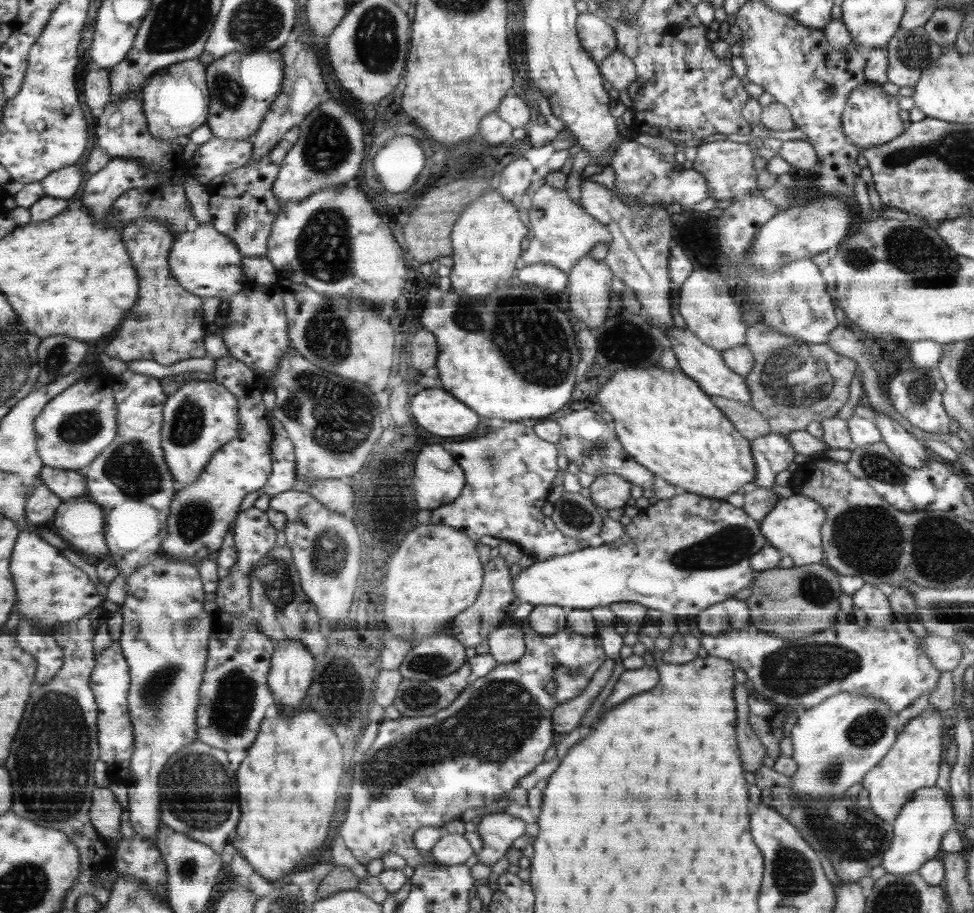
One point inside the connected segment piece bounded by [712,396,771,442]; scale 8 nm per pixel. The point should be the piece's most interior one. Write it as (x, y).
(752, 424)

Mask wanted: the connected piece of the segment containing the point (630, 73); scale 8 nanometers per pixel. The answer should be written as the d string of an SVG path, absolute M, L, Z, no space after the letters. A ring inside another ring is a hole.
M615 50L610 57L599 63L601 73L616 90L627 90L637 78L635 62L629 55Z

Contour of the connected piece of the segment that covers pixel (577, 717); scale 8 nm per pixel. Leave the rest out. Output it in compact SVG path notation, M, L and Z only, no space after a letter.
M614 659L605 660L604 664L601 664L594 674L594 678L590 679L588 686L578 696L556 706L552 713L554 732L559 732L562 736L579 726L582 717L588 711L596 696L606 686L615 664Z

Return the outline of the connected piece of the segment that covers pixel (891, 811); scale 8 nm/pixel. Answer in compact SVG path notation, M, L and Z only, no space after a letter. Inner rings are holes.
M927 709L910 719L892 749L879 765L864 776L862 786L868 792L870 809L884 822L893 822L901 813L902 806L912 800L920 789L932 787L938 778L942 758L942 734L944 718L938 710Z

